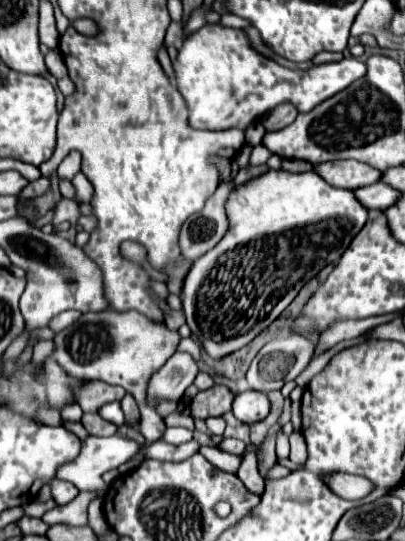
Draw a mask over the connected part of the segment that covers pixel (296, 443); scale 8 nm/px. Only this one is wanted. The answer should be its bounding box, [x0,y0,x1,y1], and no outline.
[290,432,306,462]

